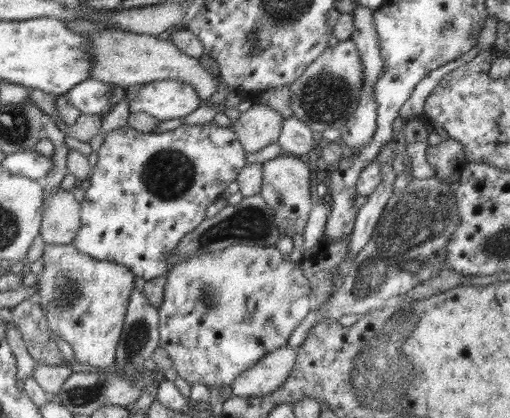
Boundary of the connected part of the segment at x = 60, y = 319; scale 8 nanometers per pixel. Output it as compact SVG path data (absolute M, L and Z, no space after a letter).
M72 243L45 245L42 261L44 270L36 275L37 294L32 296L30 301L41 305L41 309L47 314L49 329L72 347L77 362L89 363L99 368L111 366L117 360L117 346L128 310L129 297L133 291L135 275L126 266L116 262L91 258L88 254L77 250Z

